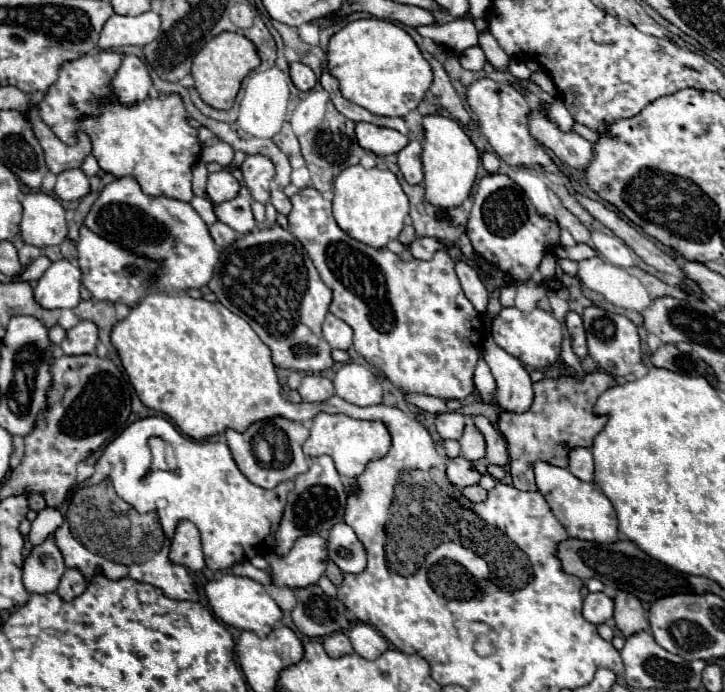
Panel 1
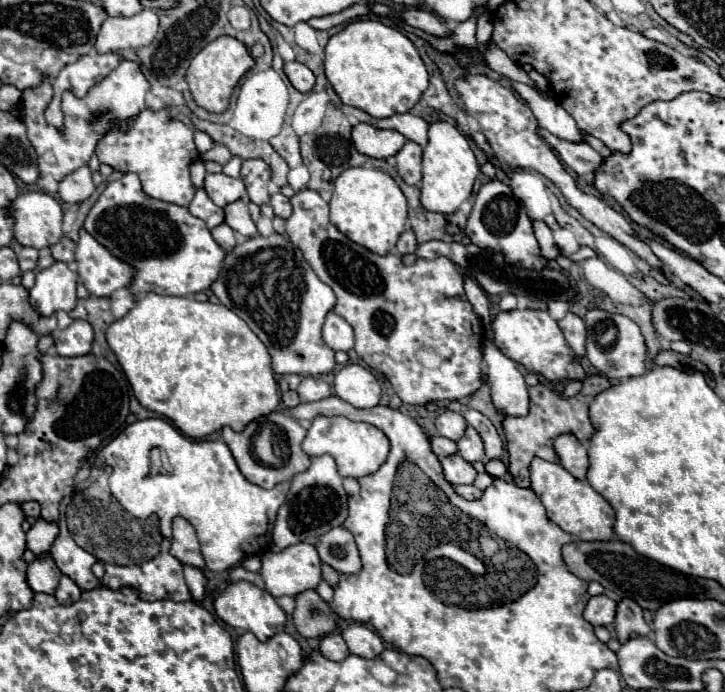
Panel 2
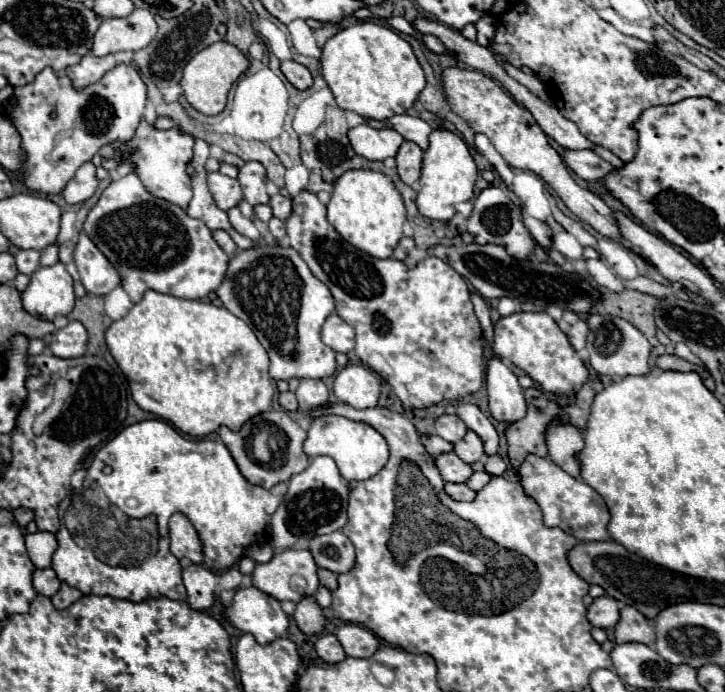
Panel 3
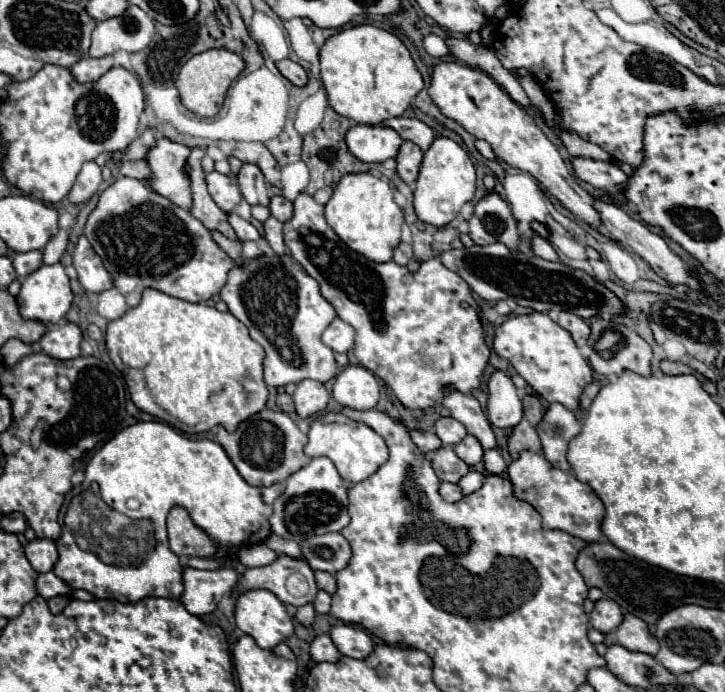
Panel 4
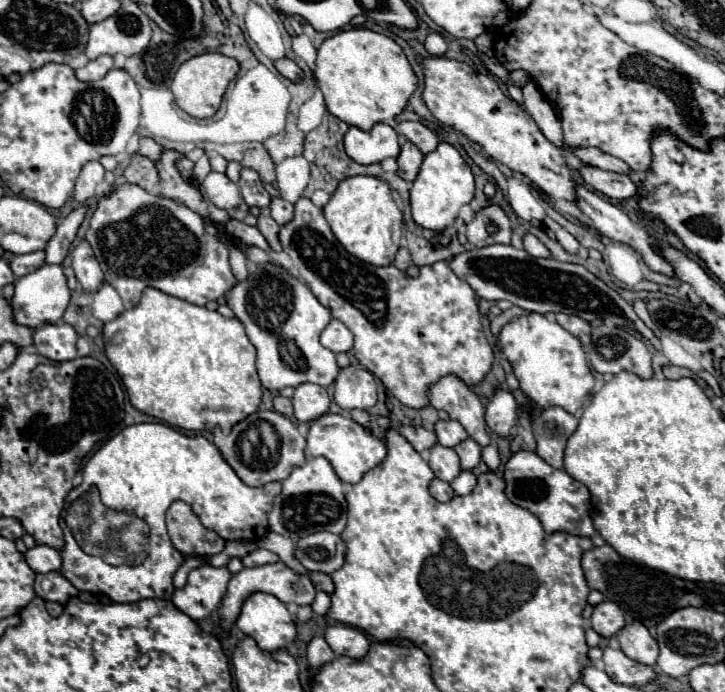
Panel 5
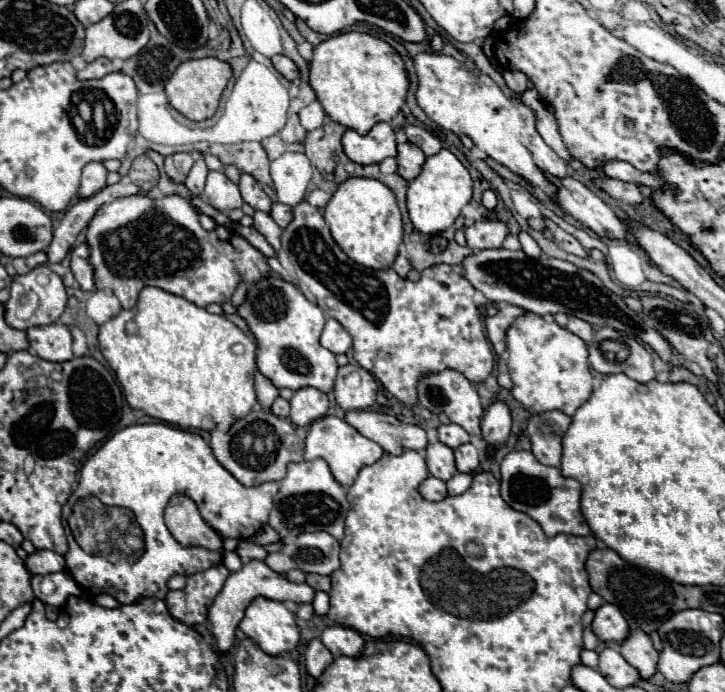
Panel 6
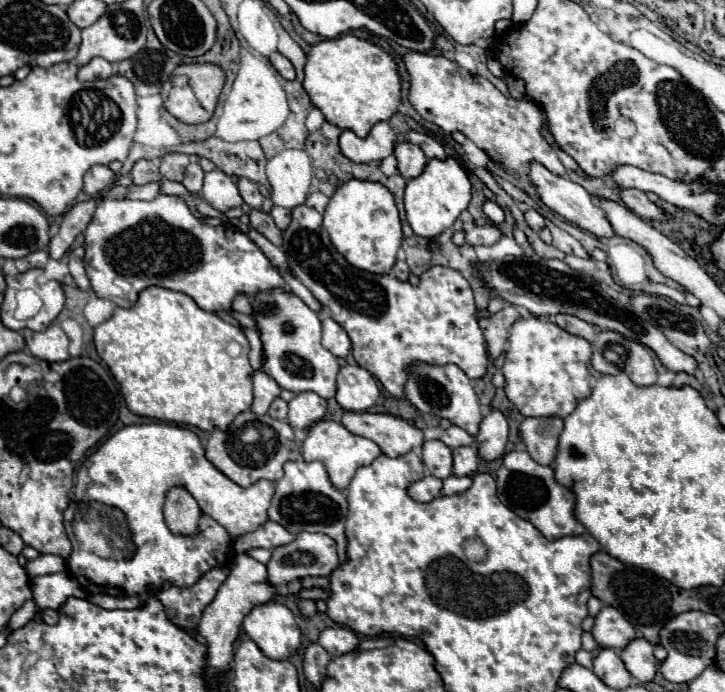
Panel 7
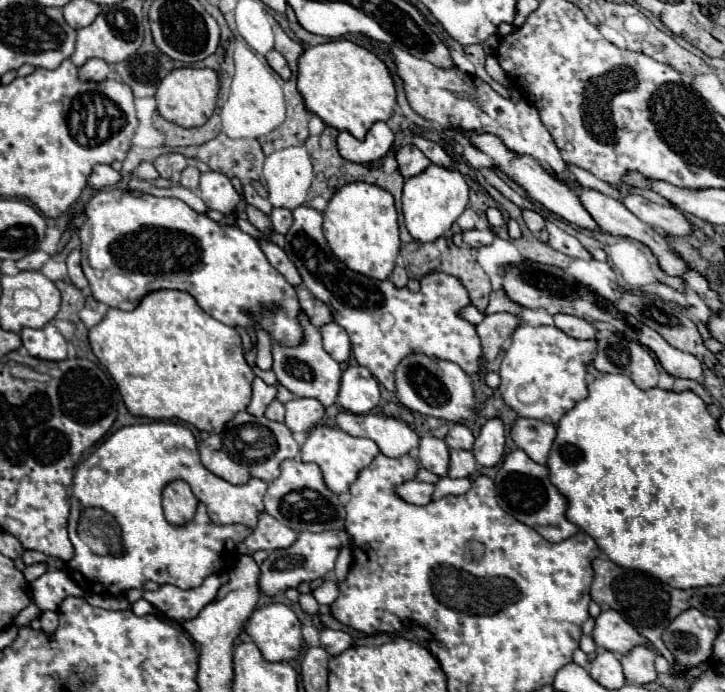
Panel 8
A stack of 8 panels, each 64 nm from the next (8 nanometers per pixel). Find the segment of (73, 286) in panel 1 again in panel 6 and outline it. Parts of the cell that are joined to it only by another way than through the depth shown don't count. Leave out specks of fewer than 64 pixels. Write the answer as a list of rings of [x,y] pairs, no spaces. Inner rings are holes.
[[[40,266],[24,276],[12,278],[10,300],[6,302],[6,322],[12,328],[20,328],[20,330],[32,326],[46,326],[56,322],[62,316],[66,302],[68,302],[68,294],[62,278],[56,272],[52,272],[48,266]]]

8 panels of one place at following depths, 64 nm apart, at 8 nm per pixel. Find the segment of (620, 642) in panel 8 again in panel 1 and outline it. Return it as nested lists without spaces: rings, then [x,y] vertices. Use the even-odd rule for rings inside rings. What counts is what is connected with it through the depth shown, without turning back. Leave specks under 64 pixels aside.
[[[590,592],[584,598],[584,610],[582,610],[582,614],[592,624],[608,622],[612,618],[612,614],[614,614],[614,602],[604,592]]]

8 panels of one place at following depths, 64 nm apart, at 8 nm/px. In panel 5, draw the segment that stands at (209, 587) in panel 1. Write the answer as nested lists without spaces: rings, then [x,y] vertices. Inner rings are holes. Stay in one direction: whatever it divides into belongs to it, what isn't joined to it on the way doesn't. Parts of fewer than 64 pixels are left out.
[[[254,592],[252,596],[248,596],[242,604],[240,616],[236,620],[236,626],[252,636],[256,640],[256,644],[264,650],[264,652],[274,652],[278,648],[286,648],[294,638],[296,638],[296,624],[290,616],[290,612],[286,610],[286,604],[280,602],[276,596],[266,594],[266,592]]]

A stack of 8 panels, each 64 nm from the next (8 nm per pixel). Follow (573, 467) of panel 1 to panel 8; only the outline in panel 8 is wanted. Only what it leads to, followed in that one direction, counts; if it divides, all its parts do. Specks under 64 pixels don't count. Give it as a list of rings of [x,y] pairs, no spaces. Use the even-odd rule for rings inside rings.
[[[518,418],[512,426],[510,436],[532,460],[536,460],[538,464],[546,464],[556,438],[556,424],[532,418]]]

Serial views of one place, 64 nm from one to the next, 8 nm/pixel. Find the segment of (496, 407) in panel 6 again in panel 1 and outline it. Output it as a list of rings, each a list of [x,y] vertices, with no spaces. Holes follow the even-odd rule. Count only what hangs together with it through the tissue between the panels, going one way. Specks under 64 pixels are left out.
[[[488,334],[482,344],[482,356],[496,380],[496,402],[508,412],[526,412],[534,400],[534,384],[524,364],[504,352]]]

